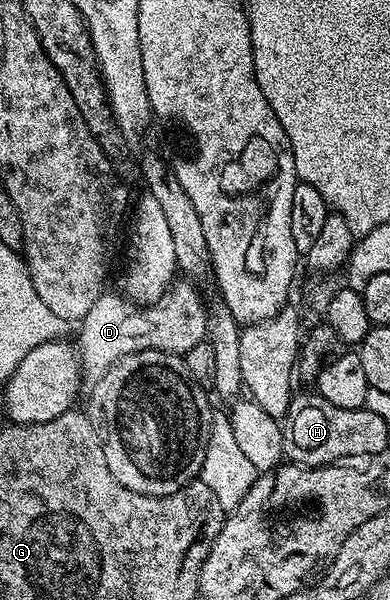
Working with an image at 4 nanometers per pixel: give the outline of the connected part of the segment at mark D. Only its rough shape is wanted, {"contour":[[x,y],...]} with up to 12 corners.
{"contour":[[194,283],[157,302],[106,292],[75,349],[92,384],[144,350],[184,355],[206,341]]}

